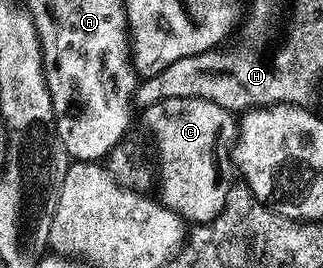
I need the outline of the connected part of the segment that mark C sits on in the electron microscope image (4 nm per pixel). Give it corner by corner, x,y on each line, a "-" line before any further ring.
172,97
168,101
156,101
156,105
148,105
141,112
141,126
148,132
152,140
153,150
158,150
156,161
156,193
157,198
172,213
176,213
190,225
211,223
224,209
230,193
231,184
226,183
226,170
232,167
232,131
235,126
235,112
224,109
212,101
193,99
192,97

